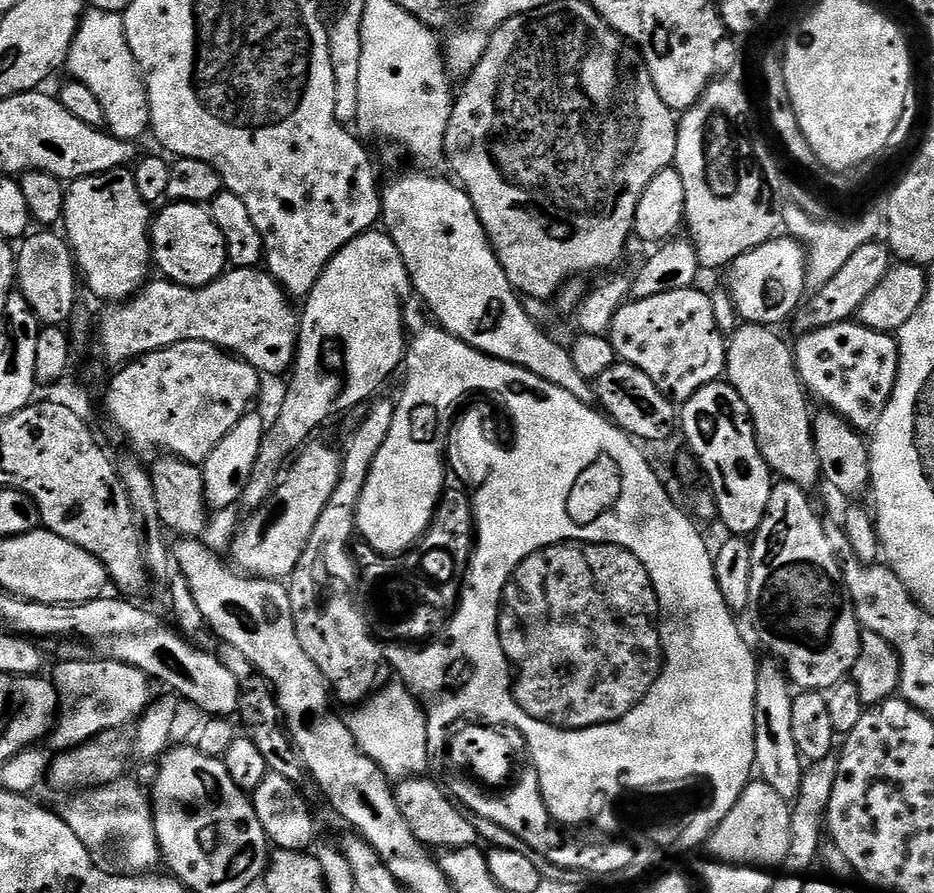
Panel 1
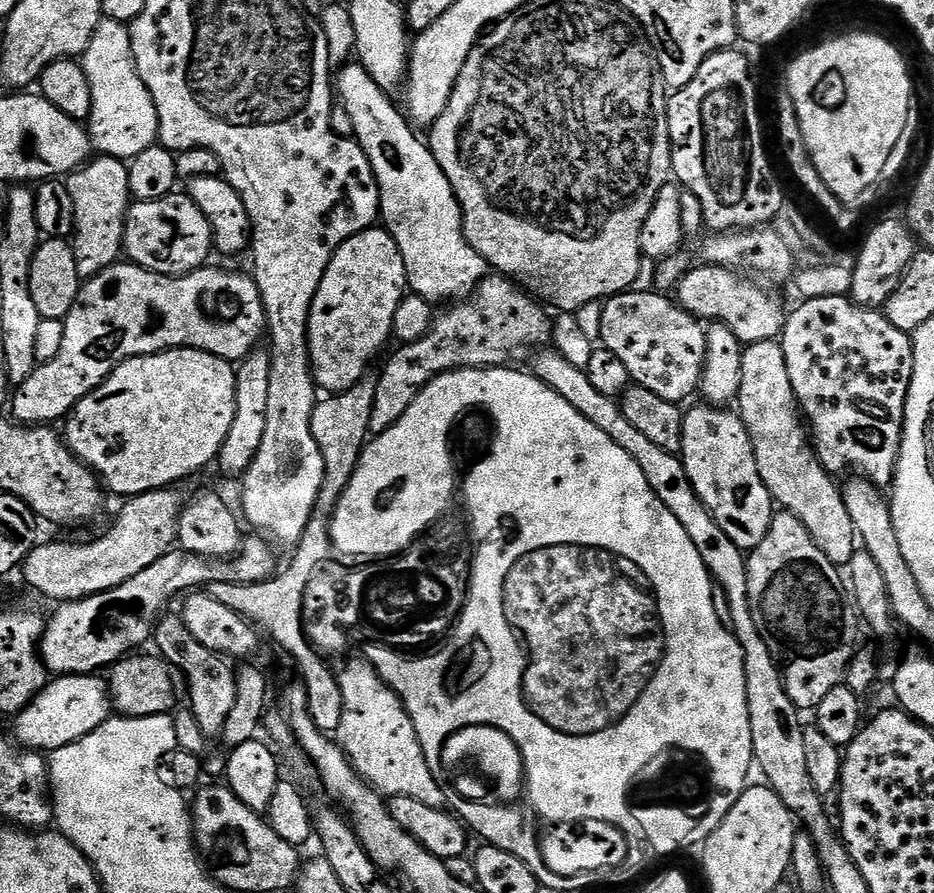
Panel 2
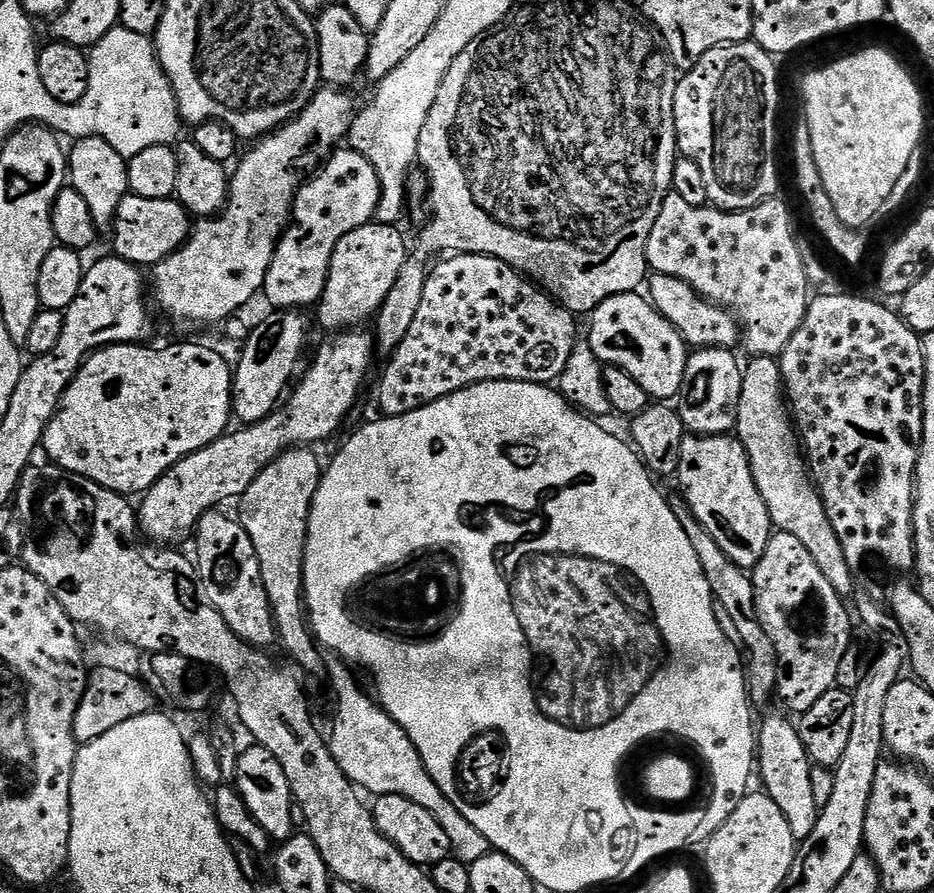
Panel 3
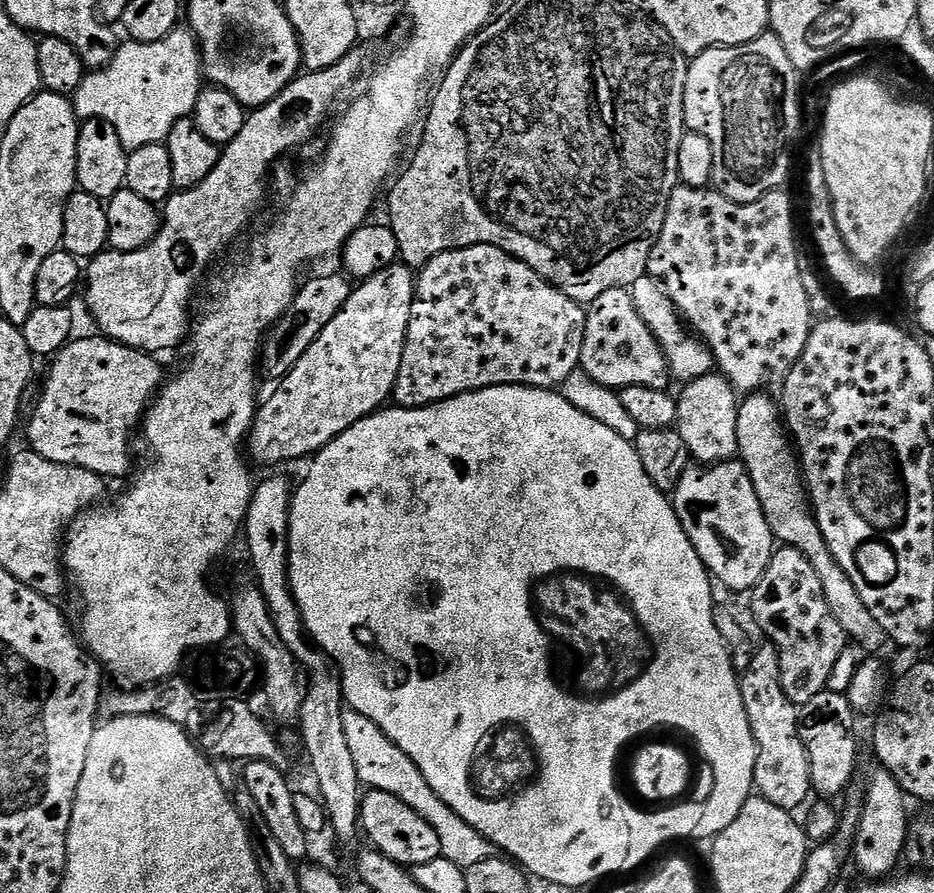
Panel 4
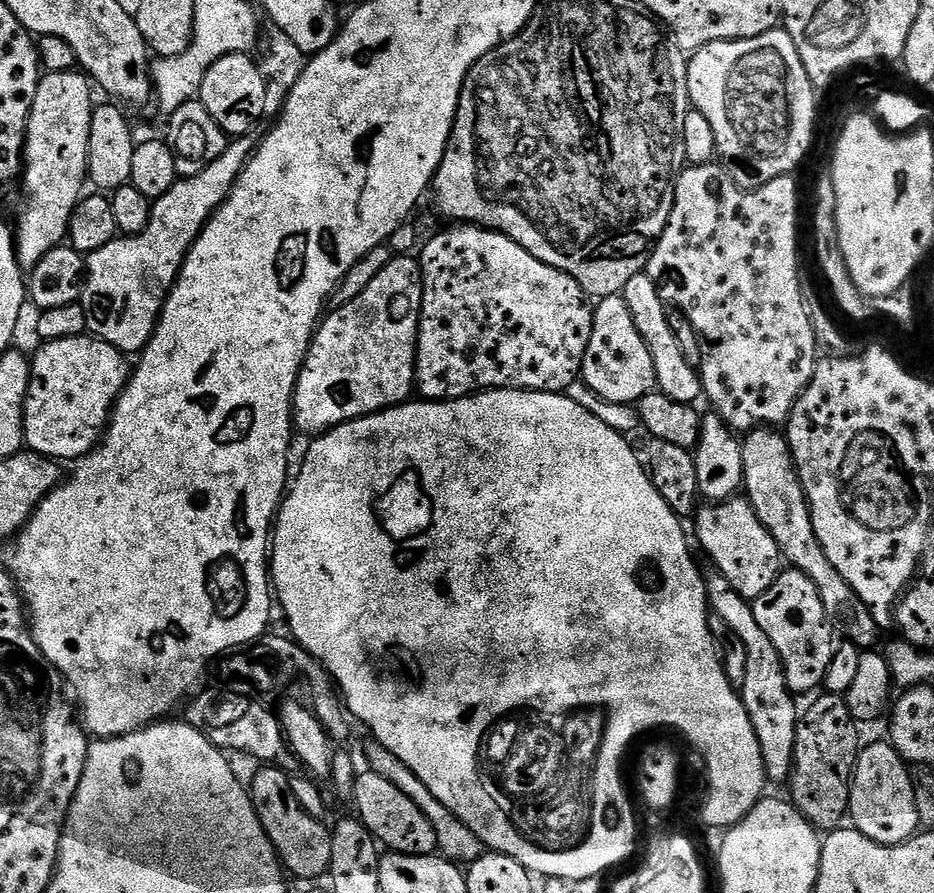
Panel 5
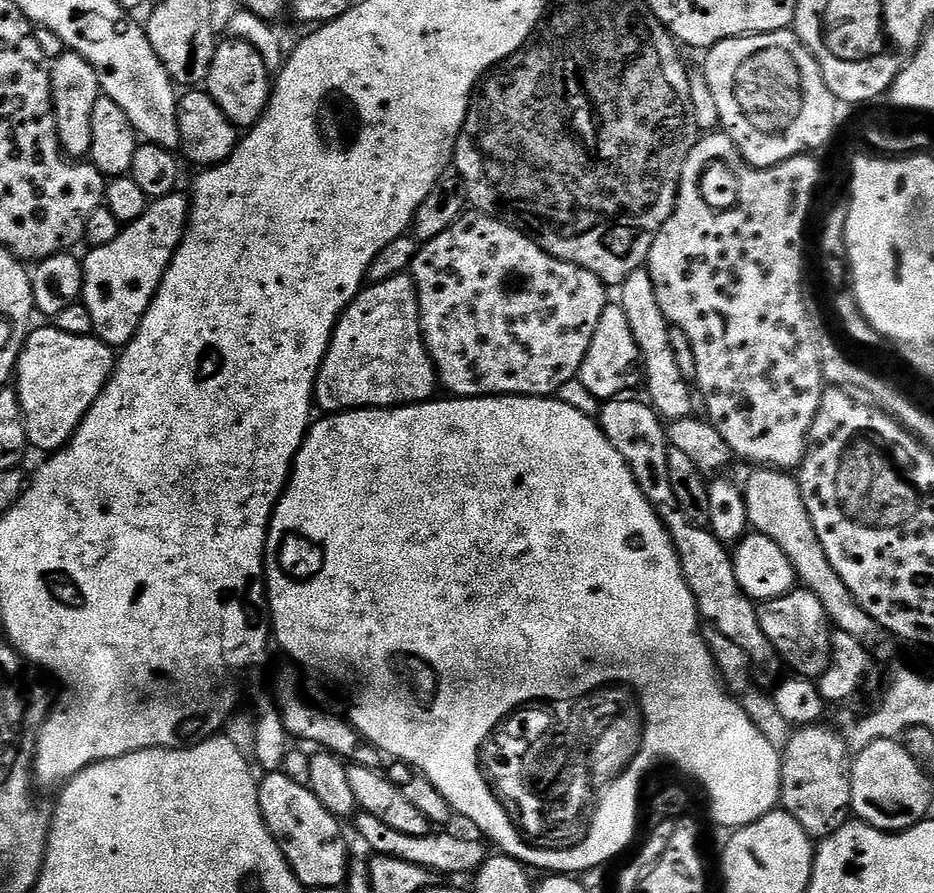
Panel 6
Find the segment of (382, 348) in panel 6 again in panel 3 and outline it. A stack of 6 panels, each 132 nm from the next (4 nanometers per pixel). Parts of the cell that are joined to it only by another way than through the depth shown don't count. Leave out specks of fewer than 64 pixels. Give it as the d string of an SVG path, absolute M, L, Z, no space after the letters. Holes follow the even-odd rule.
M344 330L333 340L328 340L316 352L316 361L303 369L298 383L291 389L290 395L283 401L282 406L270 413L262 422L237 427L227 434L219 436L210 446L182 458L170 470L164 472L162 478L156 480L156 485L143 493L144 505L138 508L138 528L149 541L160 546L172 546L175 540L184 540L193 535L196 523L204 517L207 512L224 506L227 500L235 501L243 496L246 490L250 490L250 482L270 466L283 452L290 448L301 446L316 446L319 440L328 440L340 428L340 423L348 416L348 411L356 404L360 396L360 387L372 368L372 356L374 357L374 336L371 331Z

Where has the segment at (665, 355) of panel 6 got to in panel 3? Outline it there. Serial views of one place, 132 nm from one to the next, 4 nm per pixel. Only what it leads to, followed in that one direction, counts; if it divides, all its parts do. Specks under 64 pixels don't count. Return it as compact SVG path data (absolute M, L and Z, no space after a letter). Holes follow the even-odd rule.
M657 272L647 277L646 295L662 314L662 318L669 320L679 330L684 343L693 349L726 348L732 350L737 347L735 344L741 343L742 333L735 316L728 309L721 308L704 299L686 282Z

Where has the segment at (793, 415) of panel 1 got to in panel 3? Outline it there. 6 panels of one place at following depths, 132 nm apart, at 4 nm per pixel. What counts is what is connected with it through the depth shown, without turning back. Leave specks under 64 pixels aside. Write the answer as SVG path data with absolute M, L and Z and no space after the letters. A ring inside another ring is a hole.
M753 356L747 362L749 364L743 365L742 394L738 398L734 432L748 452L750 470L758 486L758 494L762 494L762 502L766 502L768 507L772 527L778 532L794 534L794 538L798 538L798 542L810 550L810 558L818 562L822 574L830 578L830 586L834 586L840 596L851 597L854 574L850 570L850 562L846 562L842 542L830 524L828 511L824 509L820 492L809 473L802 441L786 403L779 359Z

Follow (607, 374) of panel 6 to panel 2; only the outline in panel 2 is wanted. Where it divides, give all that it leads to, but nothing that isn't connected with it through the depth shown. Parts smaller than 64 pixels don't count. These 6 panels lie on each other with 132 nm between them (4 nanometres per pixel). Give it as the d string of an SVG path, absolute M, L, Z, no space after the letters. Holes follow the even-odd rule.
M629 290L621 292L618 296L613 296L603 305L604 313L600 316L600 340L599 343L605 348L609 348L614 354L618 354L618 359L626 365L629 377L635 383L641 384L646 390L654 390L654 394L658 394L658 398L666 398L666 402L671 404L683 405L687 396L696 396L700 387L700 379L702 378L702 370L704 369L704 359L706 358L706 328L697 317L685 308L680 307L675 299L667 300L667 295L661 294L659 291L652 292L636 292L637 290Z

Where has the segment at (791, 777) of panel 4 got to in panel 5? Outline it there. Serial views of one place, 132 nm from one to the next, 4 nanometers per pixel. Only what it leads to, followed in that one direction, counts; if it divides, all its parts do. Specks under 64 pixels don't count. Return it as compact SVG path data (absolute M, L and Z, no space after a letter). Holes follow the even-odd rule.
M712 570L707 573L708 603L711 611L738 638L742 638L742 646L746 646L746 678L739 685L740 701L744 704L746 714L754 726L754 734L758 738L758 746L762 750L764 775L769 781L787 781L792 774L792 765L796 762L796 726L798 723L798 708L794 694L788 689L784 664L780 661L778 650L774 650L774 642L766 638L762 626L754 619L751 603L743 600L730 586L727 578Z

